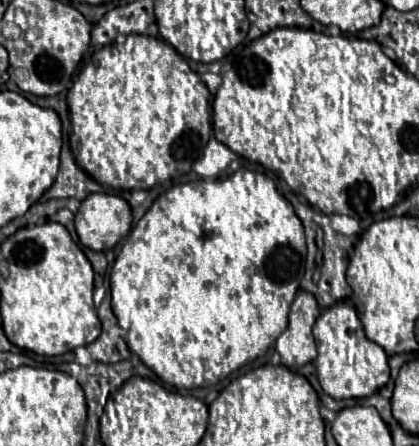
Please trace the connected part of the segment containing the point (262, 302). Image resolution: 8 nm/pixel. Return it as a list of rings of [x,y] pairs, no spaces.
[[[239,169],[225,179],[199,179],[187,185],[177,185],[159,195],[149,211],[135,225],[135,229],[129,233],[114,262],[111,267],[111,307],[119,321],[119,327],[125,331],[125,341],[129,349],[139,355],[139,359],[159,377],[159,384],[166,390],[190,391],[219,383],[245,363],[265,355],[265,351],[277,341],[277,335],[281,335],[281,331],[287,327],[289,307],[305,273],[305,233],[291,203],[281,193],[277,193],[275,183],[267,175]]]

